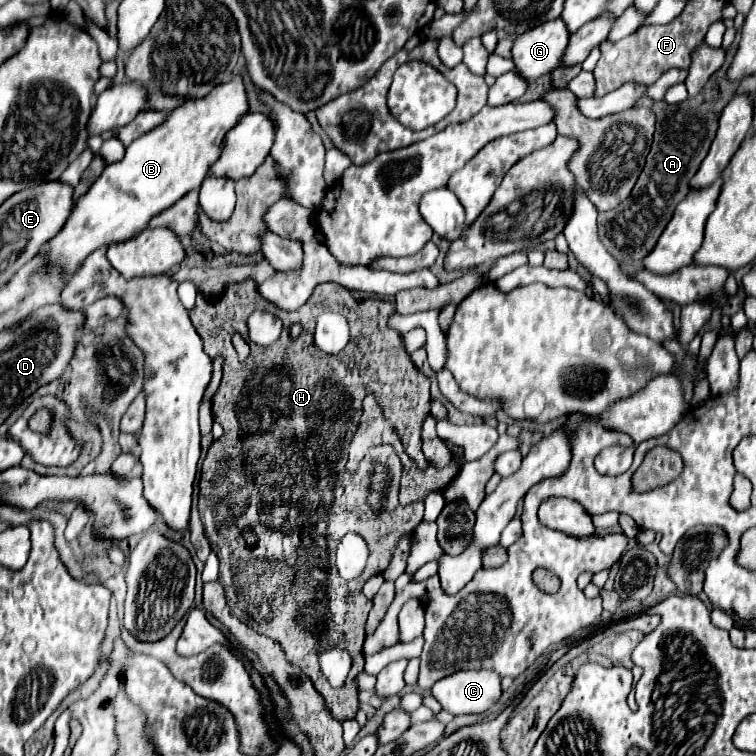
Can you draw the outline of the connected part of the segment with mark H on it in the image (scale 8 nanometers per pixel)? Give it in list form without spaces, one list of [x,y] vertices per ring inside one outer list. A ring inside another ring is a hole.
[[[248,279],[240,285],[230,285],[222,295],[214,297],[214,299],[204,299],[202,295],[198,295],[196,309],[190,311],[190,319],[196,327],[196,333],[204,341],[204,351],[212,359],[216,355],[222,355],[226,361],[220,389],[216,391],[216,395],[212,399],[214,419],[224,427],[224,435],[218,441],[214,441],[208,449],[208,455],[204,459],[202,473],[200,473],[200,499],[198,499],[198,509],[200,509],[204,529],[206,529],[206,537],[210,541],[212,551],[218,555],[218,561],[220,561],[220,583],[224,585],[232,615],[238,617],[240,621],[248,623],[260,635],[266,635],[282,645],[286,659],[292,665],[300,667],[312,679],[314,687],[324,697],[326,707],[330,709],[330,713],[336,721],[354,719],[356,711],[358,711],[358,691],[354,685],[354,677],[364,667],[364,655],[362,655],[362,643],[366,637],[364,623],[366,623],[368,609],[372,605],[362,595],[362,585],[370,577],[382,573],[388,567],[392,553],[396,549],[396,541],[400,541],[400,537],[414,531],[414,527],[422,521],[424,503],[420,499],[424,499],[428,491],[434,491],[434,489],[442,491],[444,485],[456,473],[456,463],[452,463],[444,469],[436,469],[434,465],[428,467],[428,463],[424,463],[420,433],[422,433],[424,419],[430,415],[430,381],[412,363],[410,355],[404,349],[402,337],[388,327],[388,315],[392,311],[394,311],[394,305],[390,301],[382,301],[382,299],[358,301],[342,285],[324,283],[314,289],[312,297],[308,299],[308,303],[304,307],[300,307],[294,313],[286,313],[286,311],[280,311],[278,307],[268,305],[258,295],[256,283],[252,279]],[[328,307],[340,307],[340,315],[346,317],[346,321],[350,325],[350,333],[354,333],[352,339],[348,341],[348,345],[336,355],[324,353],[314,343],[316,315]],[[252,311],[270,311],[284,321],[284,329],[282,329],[282,335],[278,341],[274,341],[268,347],[260,347],[248,339],[246,319],[250,317]],[[292,323],[300,323],[304,327],[302,335],[296,341],[288,339],[288,331],[286,331]],[[234,331],[238,331],[244,339],[248,339],[248,343],[252,347],[252,353],[244,363],[238,361],[236,351],[232,347]],[[368,393],[374,393],[376,397],[390,397],[392,407],[390,407],[390,411],[386,411],[386,417],[394,421],[396,433],[402,435],[402,444],[401,441],[372,441],[372,447],[382,444],[392,445],[395,442],[395,450],[399,452],[398,457],[402,459],[402,465],[400,465],[400,459],[380,457],[380,449],[374,449],[360,463],[360,469],[358,469],[360,473],[350,475],[344,467],[346,457],[348,457],[346,451],[348,451],[348,445],[356,431],[356,423],[362,413],[362,399]],[[372,457],[376,461],[378,459],[384,461],[384,465],[388,465],[388,469],[394,477],[390,481],[390,485],[384,489],[384,507],[386,509],[382,509],[380,513],[376,513],[376,509],[368,509],[368,503],[366,503],[366,499],[368,499],[368,465],[372,465]],[[400,473],[402,473],[400,503],[406,507],[402,507],[396,499]],[[300,509],[314,511],[316,519],[310,519],[310,521],[302,523],[302,527],[300,527]],[[246,529],[258,537],[258,543],[254,547],[248,547],[244,541]],[[358,529],[368,541],[370,557],[368,557],[368,563],[366,563],[362,575],[346,583],[340,579],[336,563],[334,563],[336,545],[338,545],[338,539],[346,531],[358,533]],[[374,561],[376,563],[380,561],[376,569],[370,567],[370,563],[374,565]],[[346,595],[352,595],[350,603],[346,603]],[[326,647],[342,647],[352,657],[350,677],[346,679],[344,687],[334,689],[328,683],[328,679],[320,673],[318,655],[320,655],[320,649],[326,649]]]

